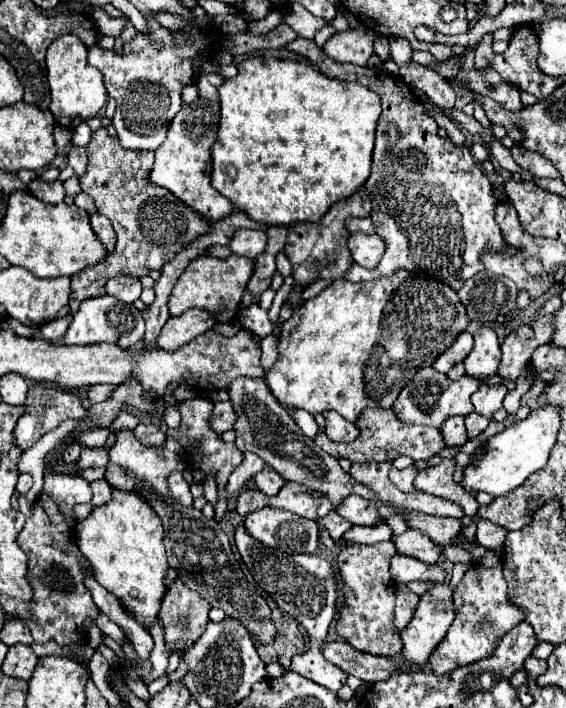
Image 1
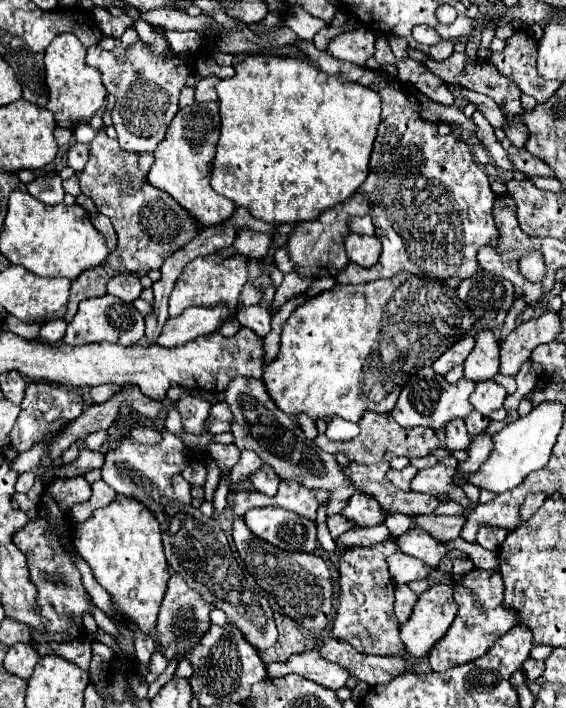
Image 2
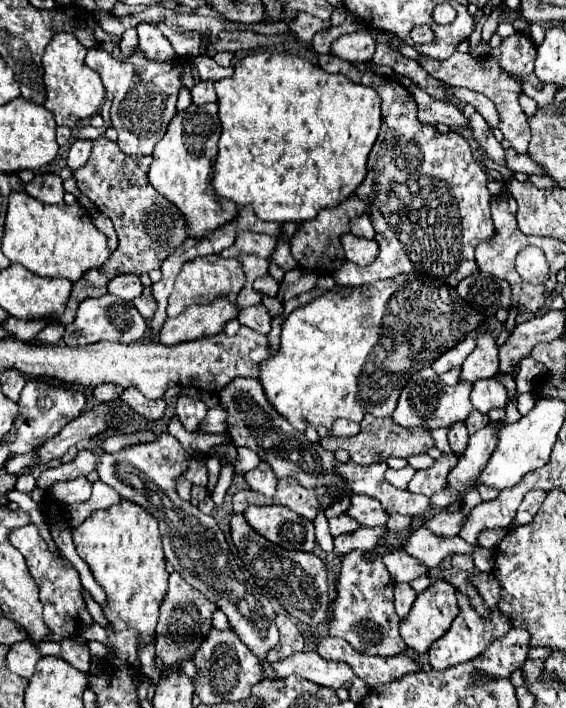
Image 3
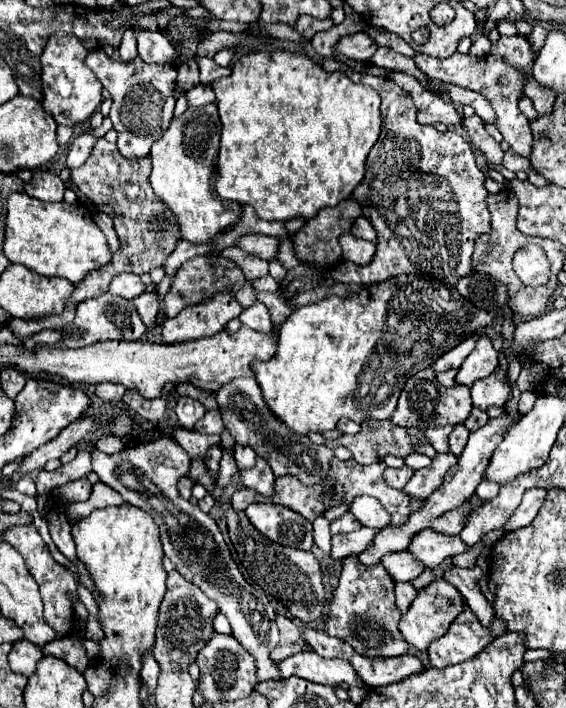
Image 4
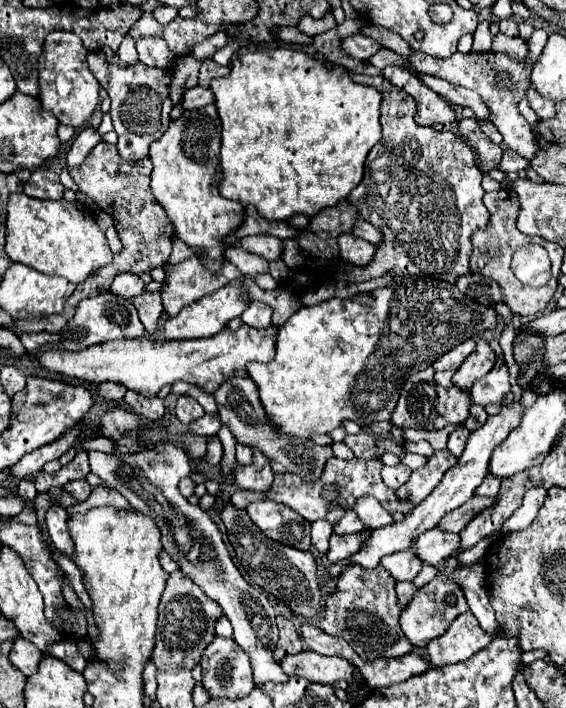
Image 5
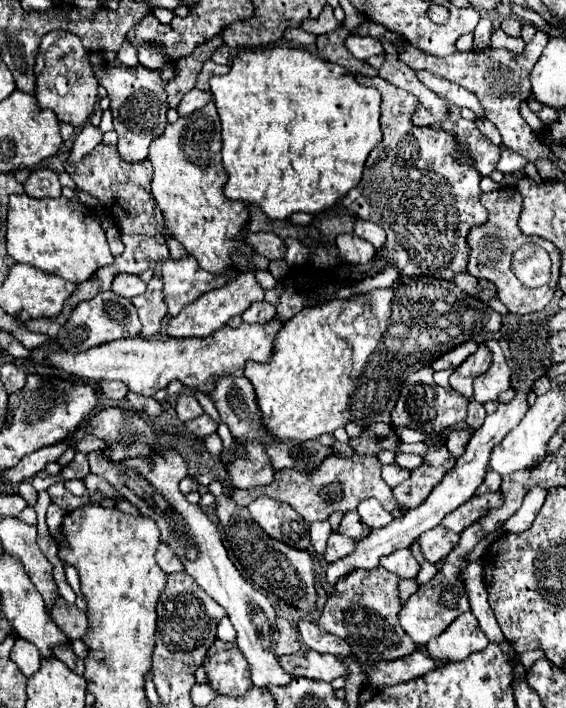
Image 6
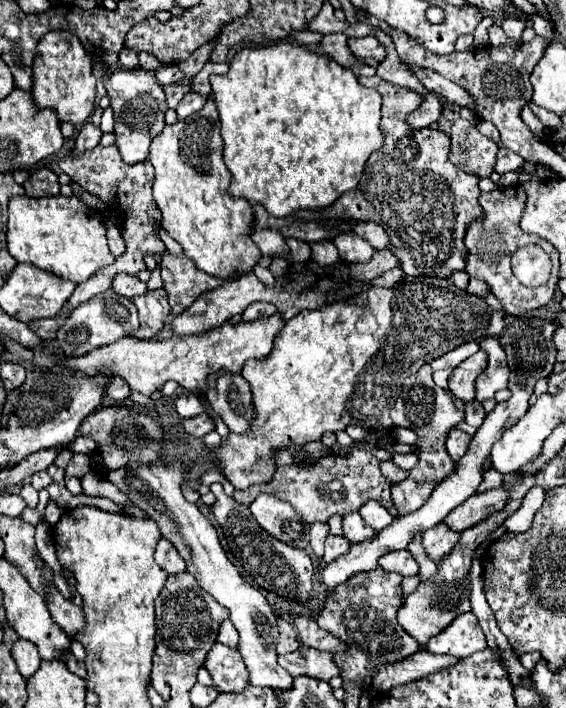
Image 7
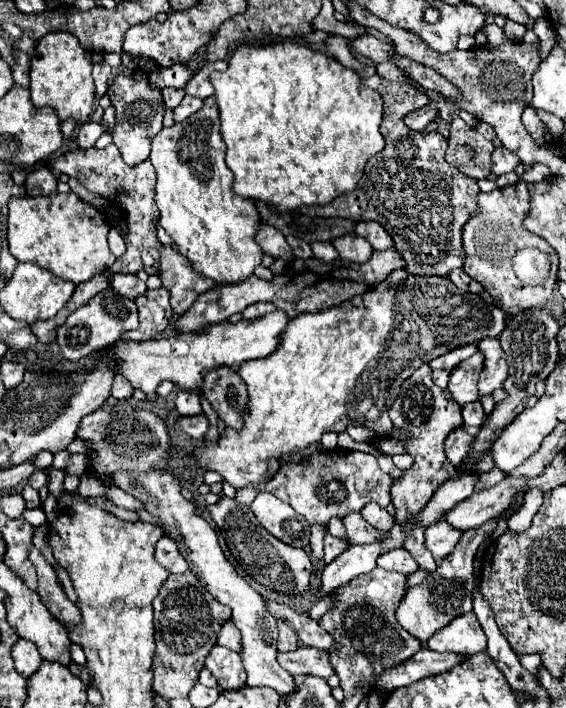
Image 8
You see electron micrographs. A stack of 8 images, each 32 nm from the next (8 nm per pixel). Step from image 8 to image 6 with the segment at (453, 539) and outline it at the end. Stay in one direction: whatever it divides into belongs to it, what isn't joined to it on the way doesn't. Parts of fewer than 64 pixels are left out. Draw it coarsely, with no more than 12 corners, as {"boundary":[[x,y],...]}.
{"boundary":[[436,526],[418,538],[428,562],[438,564],[456,548],[458,534]]}

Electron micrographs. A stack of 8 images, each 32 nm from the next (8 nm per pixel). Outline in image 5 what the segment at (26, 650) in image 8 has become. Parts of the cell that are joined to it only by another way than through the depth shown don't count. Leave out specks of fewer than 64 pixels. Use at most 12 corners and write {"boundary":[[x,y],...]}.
{"boundary":[[18,638],[10,660],[24,676],[38,670],[42,652],[28,640]]}

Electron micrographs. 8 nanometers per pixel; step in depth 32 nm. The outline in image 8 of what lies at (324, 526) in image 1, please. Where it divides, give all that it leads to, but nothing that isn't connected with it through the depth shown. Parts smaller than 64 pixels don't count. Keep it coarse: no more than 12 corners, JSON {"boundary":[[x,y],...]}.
{"boundary":[[360,514],[344,522],[350,544],[370,544],[384,536]]}

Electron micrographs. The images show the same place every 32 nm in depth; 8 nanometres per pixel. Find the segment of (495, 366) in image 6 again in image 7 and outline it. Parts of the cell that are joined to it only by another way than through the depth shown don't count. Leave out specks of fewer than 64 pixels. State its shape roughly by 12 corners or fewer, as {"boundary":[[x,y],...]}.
{"boundary":[[484,338],[488,368],[476,378],[476,400],[508,388],[510,368],[496,338]]}

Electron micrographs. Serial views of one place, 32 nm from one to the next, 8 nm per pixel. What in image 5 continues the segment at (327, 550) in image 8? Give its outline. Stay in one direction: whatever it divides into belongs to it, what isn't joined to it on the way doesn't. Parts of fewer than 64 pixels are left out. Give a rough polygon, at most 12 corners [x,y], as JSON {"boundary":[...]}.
{"boundary":[[372,530],[332,534],[328,560],[340,562],[356,554]]}

